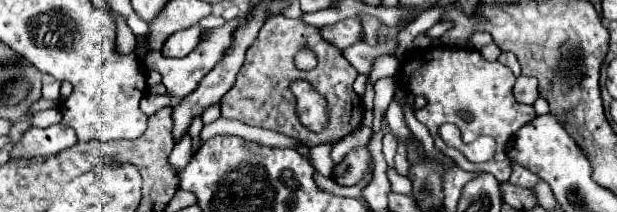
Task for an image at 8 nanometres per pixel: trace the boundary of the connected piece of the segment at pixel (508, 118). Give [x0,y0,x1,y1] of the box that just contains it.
[400,46,534,182]

